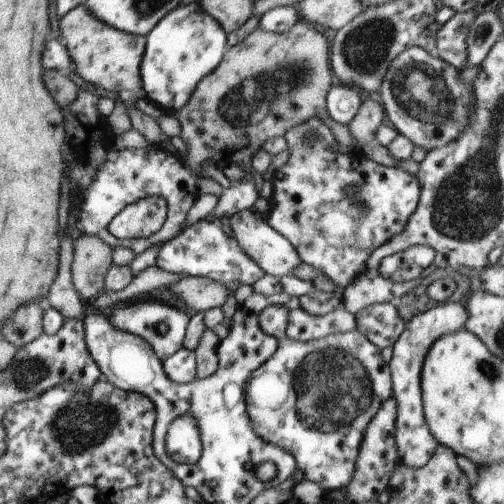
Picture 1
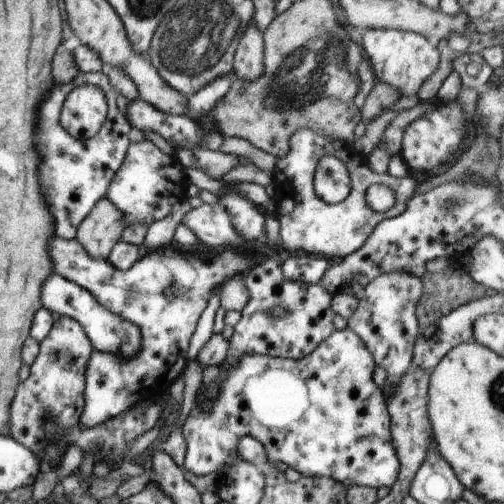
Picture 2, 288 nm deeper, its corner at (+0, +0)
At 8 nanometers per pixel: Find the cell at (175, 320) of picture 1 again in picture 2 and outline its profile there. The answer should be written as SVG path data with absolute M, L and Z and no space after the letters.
M55 236L49 244L55 274L91 292L103 308L139 326L143 336L141 352L127 362L107 352L91 354L85 370L85 406L79 418L79 424L87 428L103 424L131 406L147 406L161 394L167 394L169 388L181 378L189 362L189 342L213 290L217 290L217 286L231 276L245 276L245 272L257 264L255 252L251 256L235 250L199 254L193 250L183 252L177 246L171 246L139 258L133 268L121 272L107 260L93 260L75 238L63 240Z

